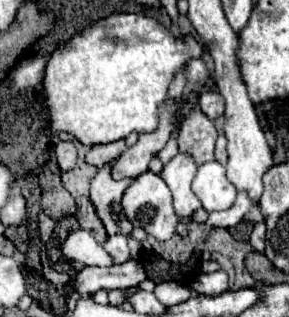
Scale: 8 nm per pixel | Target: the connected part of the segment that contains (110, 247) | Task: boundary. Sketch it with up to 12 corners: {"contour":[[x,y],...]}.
{"contour":[[116,234],[106,240],[104,250],[114,264],[130,260],[126,236]]}

